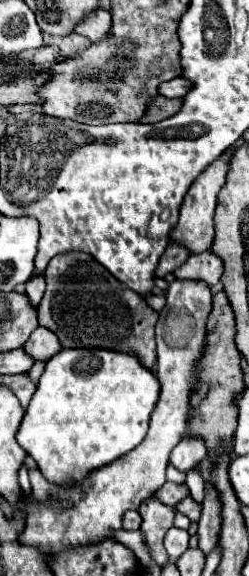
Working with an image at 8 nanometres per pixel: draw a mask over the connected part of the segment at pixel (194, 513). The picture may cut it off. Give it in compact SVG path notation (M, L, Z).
M188 496L188 498L184 498L184 500L178 502L176 510L182 512L184 516L188 516L190 520L198 520L200 514L202 514L202 504L198 504L192 496Z

